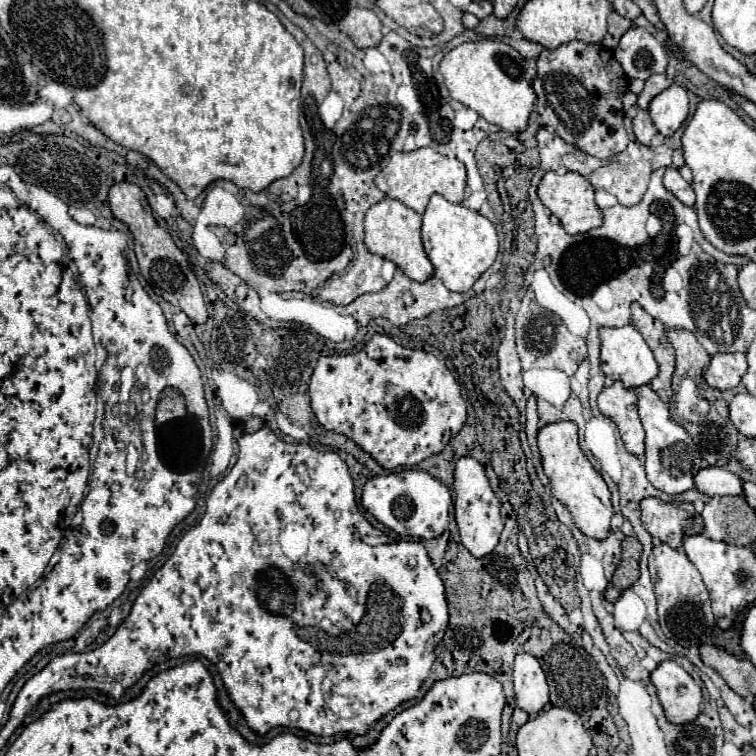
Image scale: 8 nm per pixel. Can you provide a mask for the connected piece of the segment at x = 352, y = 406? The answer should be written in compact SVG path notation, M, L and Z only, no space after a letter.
M373 335L359 353L321 357L311 375L309 395L319 423L329 431L353 439L383 469L411 467L443 451L465 423L465 401L447 365L433 353L401 347L387 335Z

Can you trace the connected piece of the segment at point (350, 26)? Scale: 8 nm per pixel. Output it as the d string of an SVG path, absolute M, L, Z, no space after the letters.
M353 7L341 19L341 31L353 39L359 49L375 47L381 41L381 21L371 9Z

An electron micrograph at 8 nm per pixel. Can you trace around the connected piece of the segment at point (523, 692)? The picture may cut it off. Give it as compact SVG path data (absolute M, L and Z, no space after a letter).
M521 653L515 657L513 667L515 703L527 713L539 713L549 701L549 687L545 671L533 655Z

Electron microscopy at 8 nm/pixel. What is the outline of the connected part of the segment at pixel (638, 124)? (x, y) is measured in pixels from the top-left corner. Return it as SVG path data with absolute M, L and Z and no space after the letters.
M637 107L637 115L633 117L633 133L643 145L651 145L651 139L657 135L657 129L649 119L649 111Z

